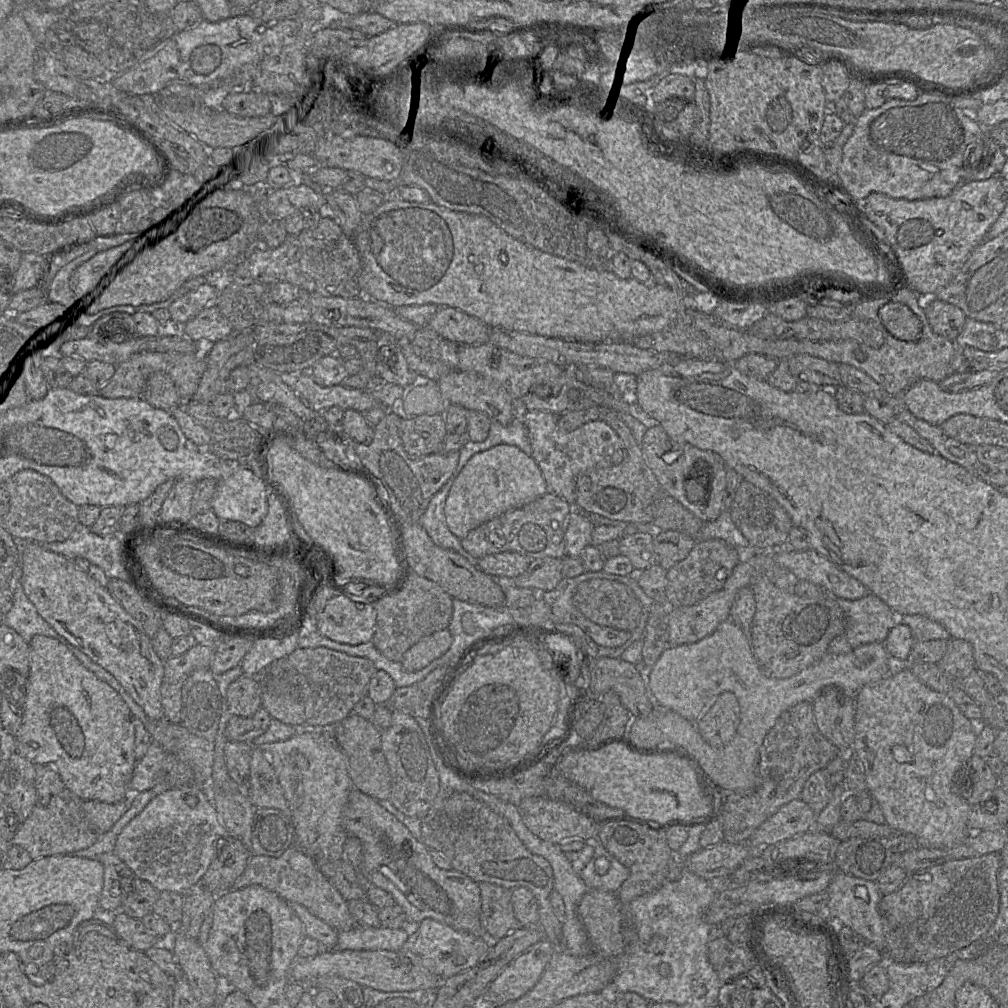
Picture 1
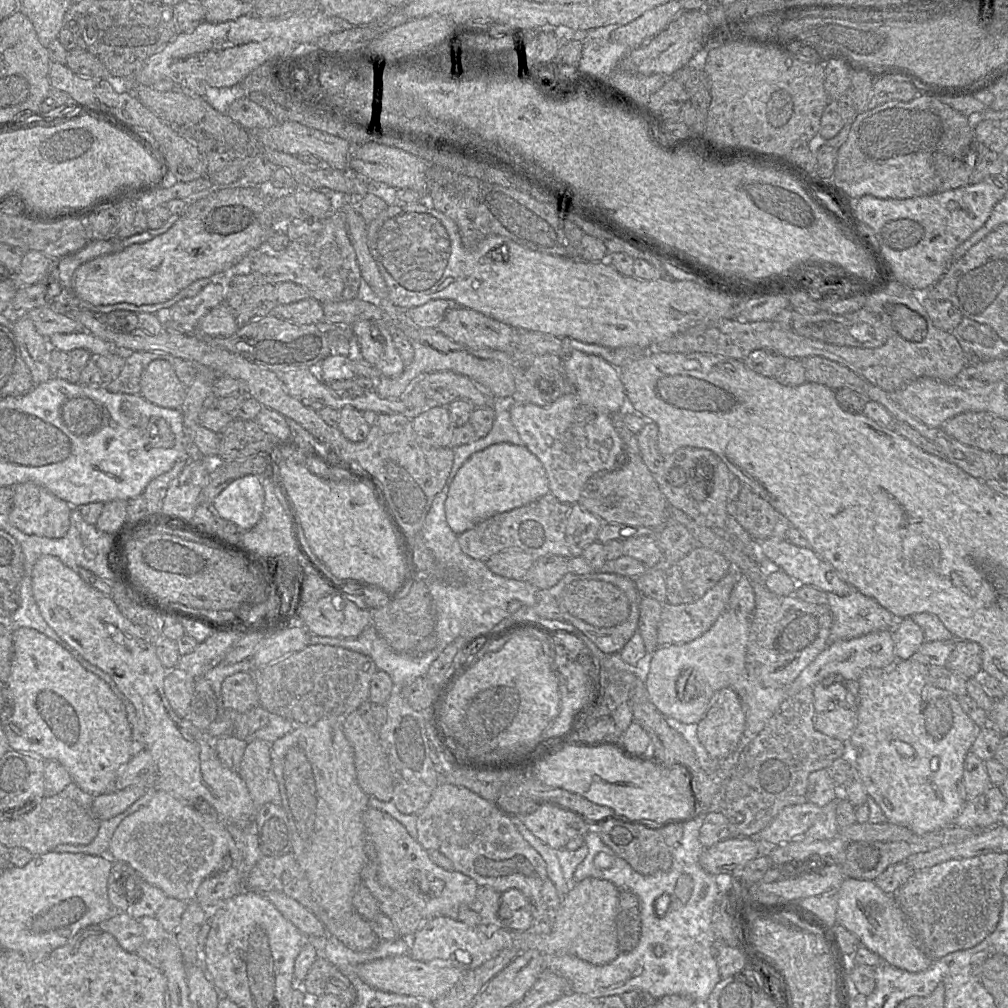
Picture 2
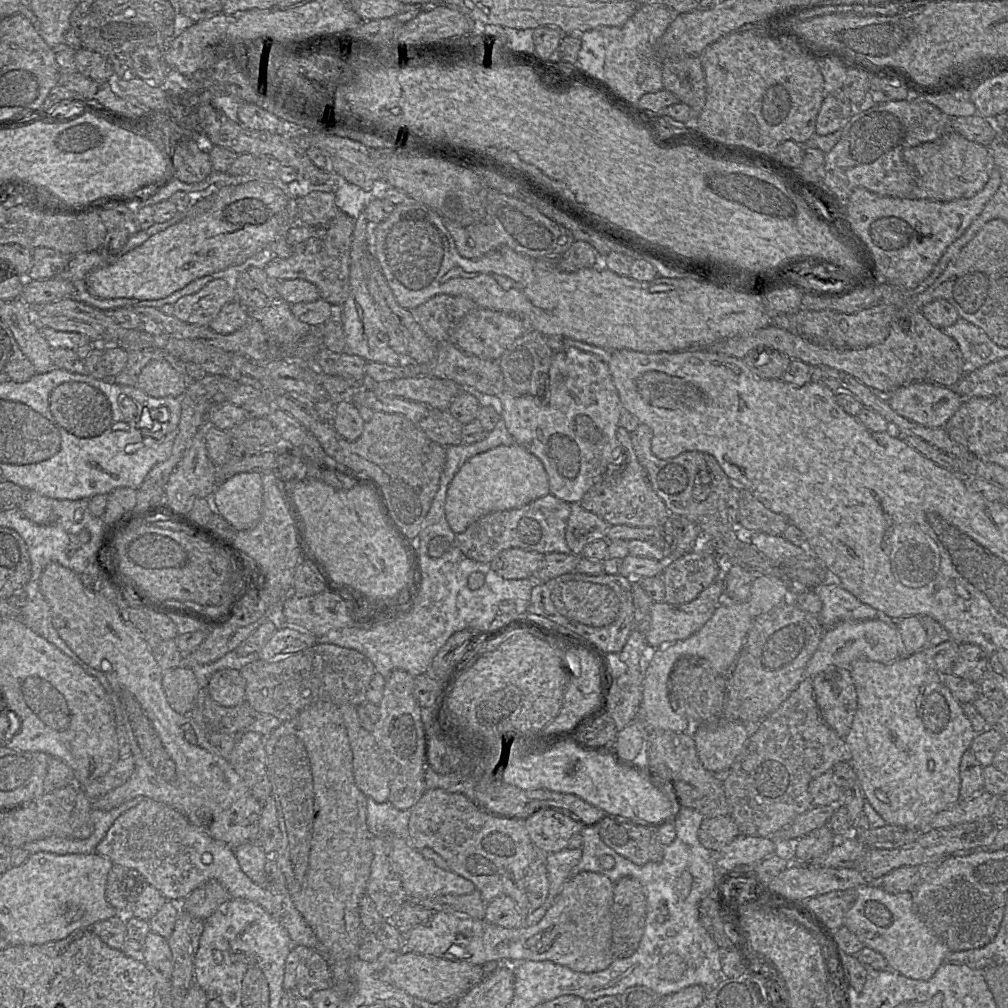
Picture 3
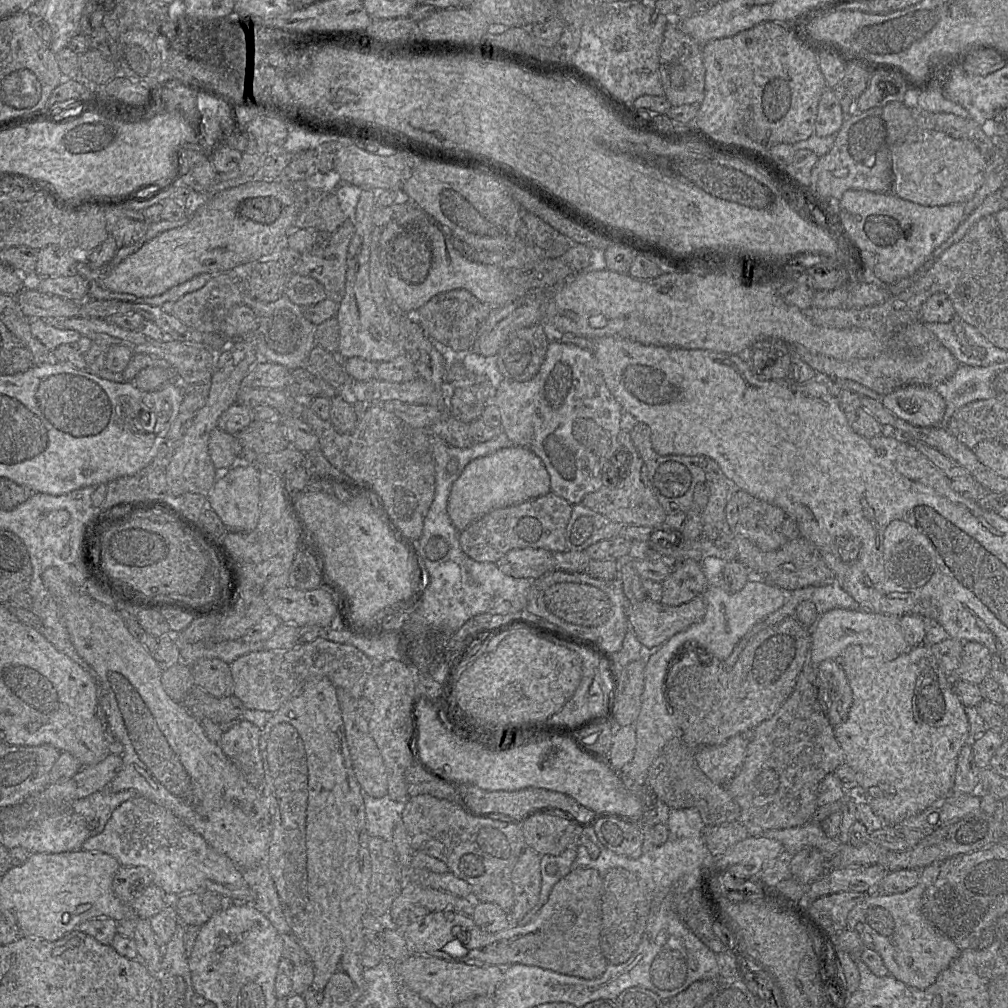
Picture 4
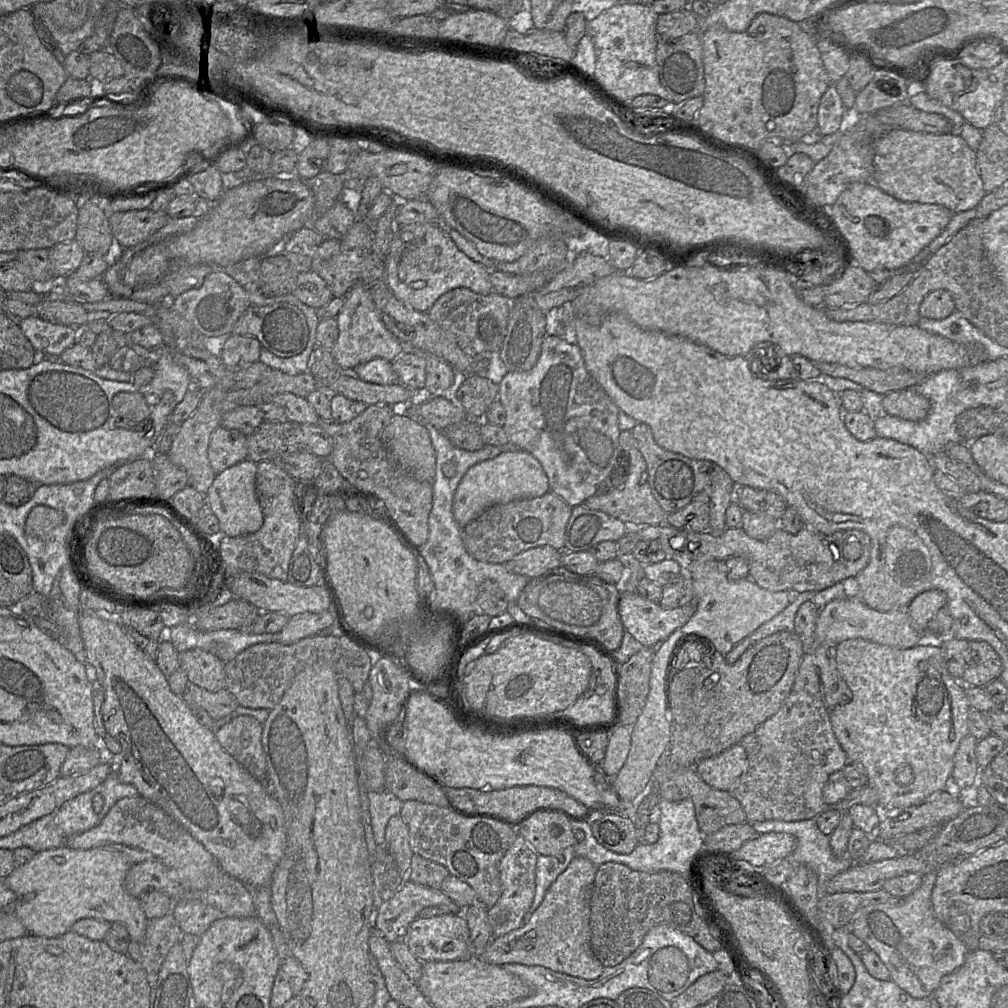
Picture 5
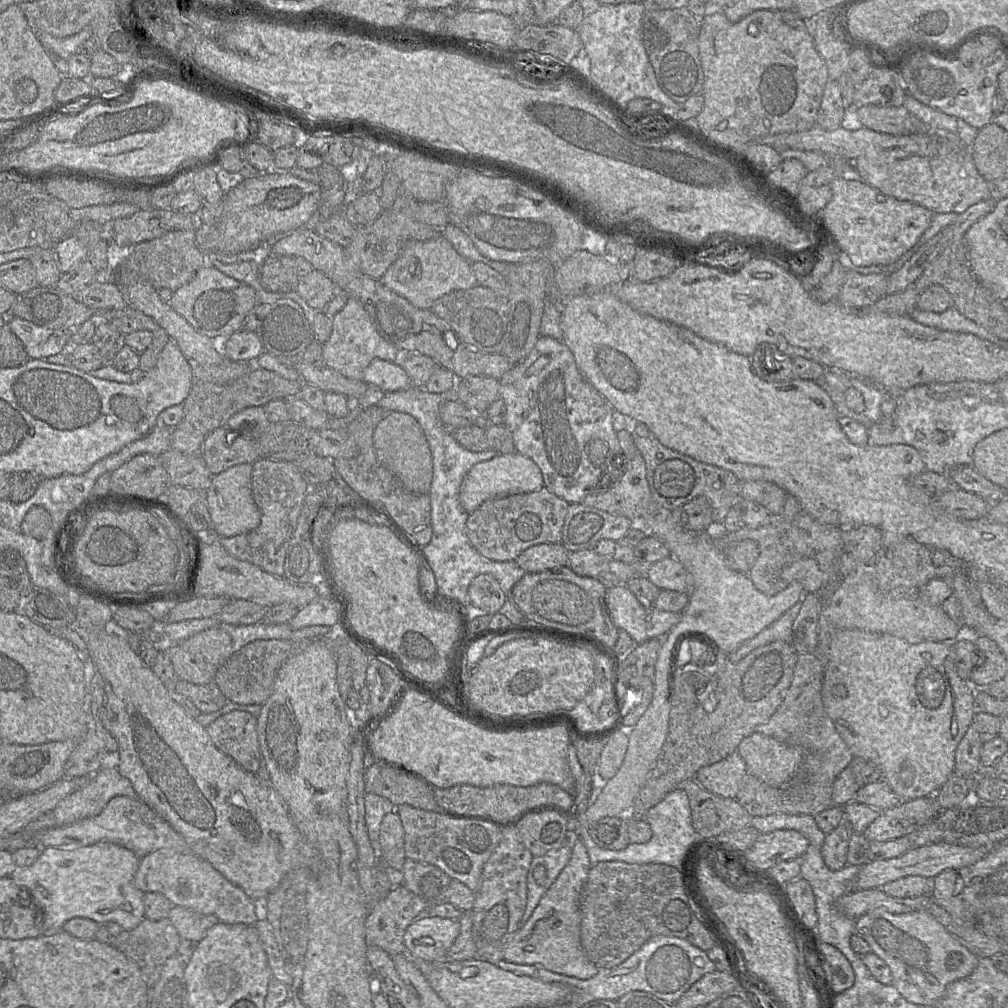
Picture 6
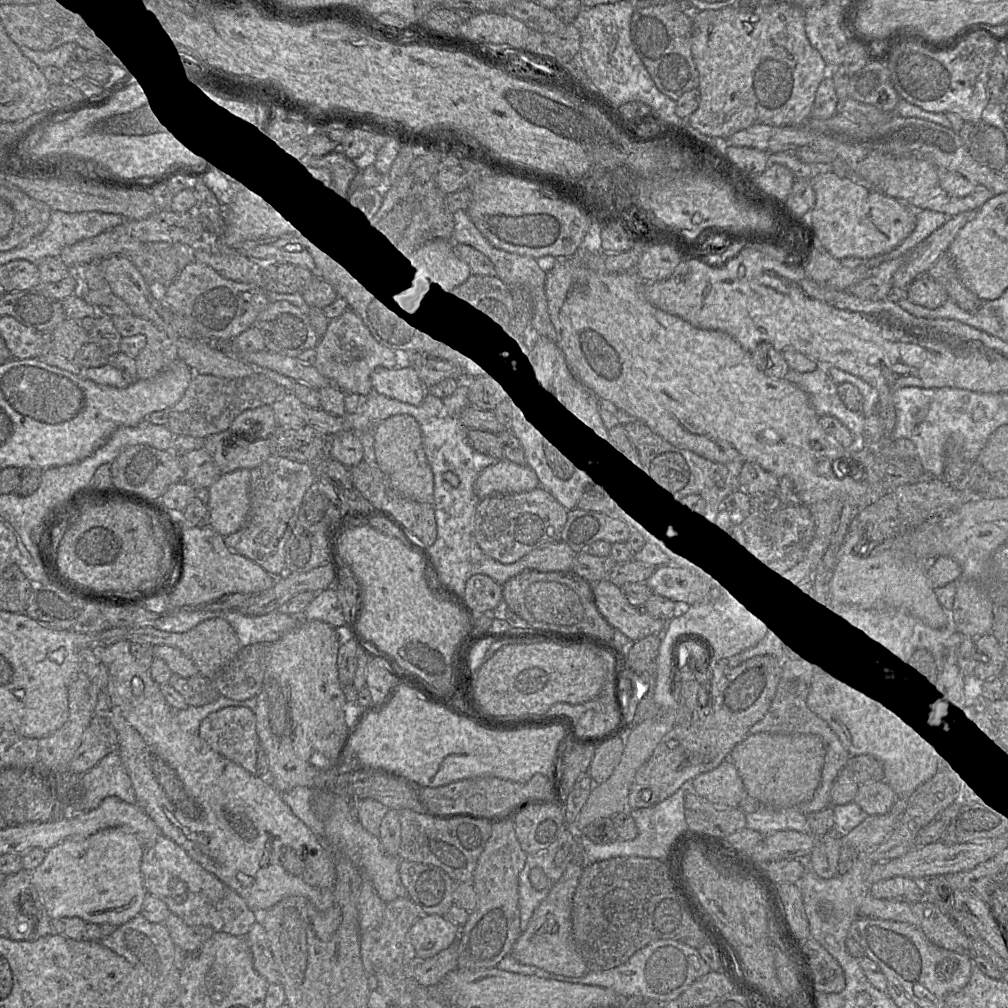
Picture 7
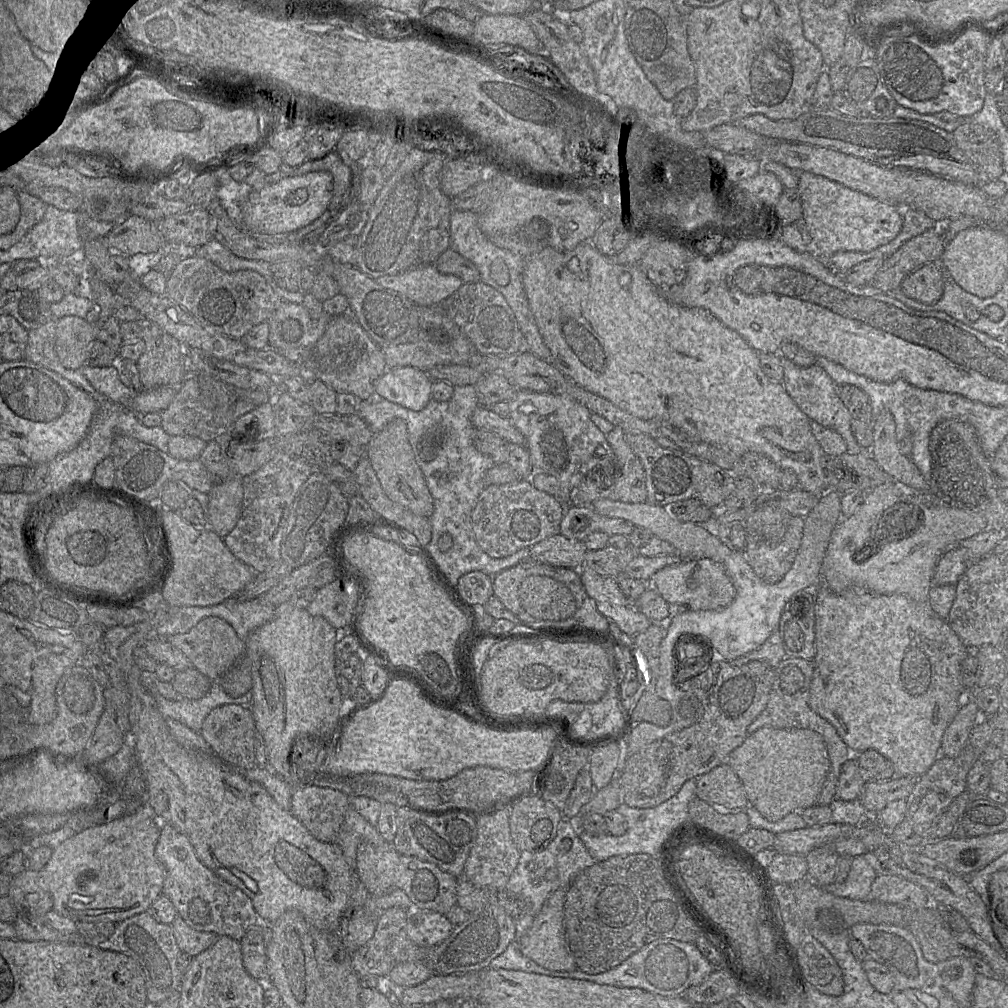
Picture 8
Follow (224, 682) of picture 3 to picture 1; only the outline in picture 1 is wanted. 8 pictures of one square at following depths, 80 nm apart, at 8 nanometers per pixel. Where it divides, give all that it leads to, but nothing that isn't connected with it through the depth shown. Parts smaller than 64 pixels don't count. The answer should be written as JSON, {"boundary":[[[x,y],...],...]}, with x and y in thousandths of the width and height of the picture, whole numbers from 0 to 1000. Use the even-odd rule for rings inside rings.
{"boundary":[[[241,669],[227,680],[224,693],[229,709],[252,709],[259,701],[259,681],[256,672]]]}

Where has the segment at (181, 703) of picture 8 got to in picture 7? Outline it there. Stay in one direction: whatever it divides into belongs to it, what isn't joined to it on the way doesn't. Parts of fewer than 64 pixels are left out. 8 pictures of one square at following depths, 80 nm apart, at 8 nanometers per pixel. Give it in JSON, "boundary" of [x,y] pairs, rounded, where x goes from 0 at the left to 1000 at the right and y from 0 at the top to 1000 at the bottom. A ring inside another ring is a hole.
{"boundary":[[[218,690],[216,694],[205,699],[198,701],[188,700],[184,704],[176,705],[176,714],[182,724],[196,728],[200,715],[208,708],[225,701],[244,701],[252,705],[254,699],[254,691],[243,695],[233,695],[222,690]]]}

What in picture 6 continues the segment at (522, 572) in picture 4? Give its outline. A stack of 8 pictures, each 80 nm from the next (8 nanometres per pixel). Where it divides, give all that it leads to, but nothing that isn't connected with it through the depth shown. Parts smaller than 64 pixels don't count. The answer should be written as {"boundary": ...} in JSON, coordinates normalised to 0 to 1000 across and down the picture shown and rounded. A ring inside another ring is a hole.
{"boundary":[[[538,539],[520,546],[511,558],[521,568],[535,568],[563,562],[564,550],[558,539]]]}

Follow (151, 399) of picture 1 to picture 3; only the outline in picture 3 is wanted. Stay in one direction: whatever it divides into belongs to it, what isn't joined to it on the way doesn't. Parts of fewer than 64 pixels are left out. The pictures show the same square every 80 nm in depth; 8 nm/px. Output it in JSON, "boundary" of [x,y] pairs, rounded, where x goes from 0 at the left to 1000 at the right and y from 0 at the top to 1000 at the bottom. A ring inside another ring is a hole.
{"boundary":[[[151,358],[140,367],[135,384],[152,395],[180,395],[186,382],[166,358]]]}

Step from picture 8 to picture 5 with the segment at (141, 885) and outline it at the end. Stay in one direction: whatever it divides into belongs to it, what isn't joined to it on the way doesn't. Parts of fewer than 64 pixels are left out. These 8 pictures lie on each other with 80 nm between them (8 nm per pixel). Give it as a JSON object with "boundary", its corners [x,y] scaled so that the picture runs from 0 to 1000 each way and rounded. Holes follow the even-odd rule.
{"boundary":[[[63,838],[36,845],[30,854],[15,860],[3,875],[16,888],[16,907],[28,927],[47,931],[58,930],[68,924],[75,914],[94,911],[109,916],[120,915],[130,933],[140,934],[144,929],[146,911],[139,892],[130,889],[123,882],[123,873],[130,859],[126,850],[111,840],[99,839],[81,843]]]}

